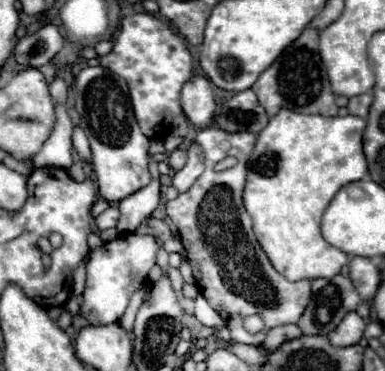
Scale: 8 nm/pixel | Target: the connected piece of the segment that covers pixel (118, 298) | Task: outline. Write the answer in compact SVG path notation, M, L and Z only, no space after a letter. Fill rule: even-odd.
M123 233L93 251L87 263L87 287L83 291L81 315L87 323L119 323L131 295L147 281L149 269L155 265L157 241L151 235Z

